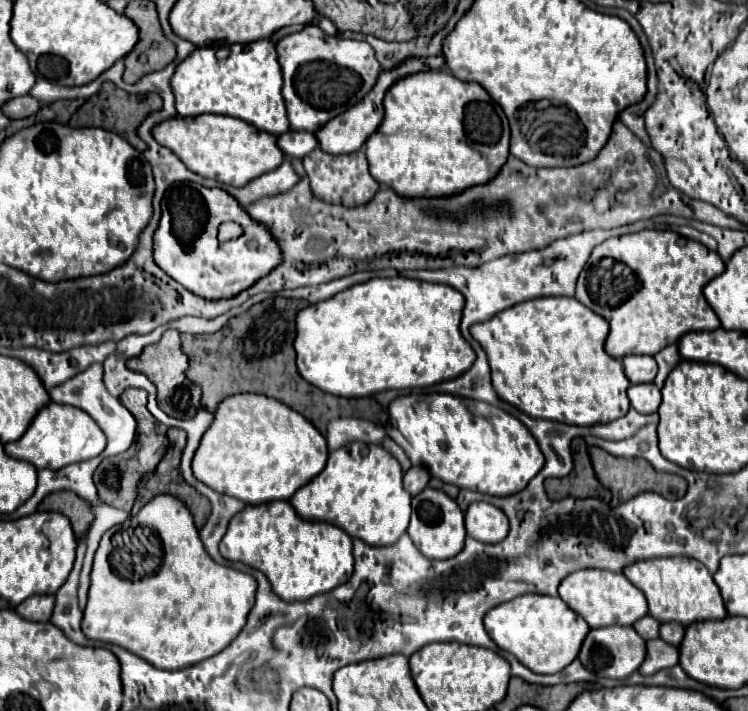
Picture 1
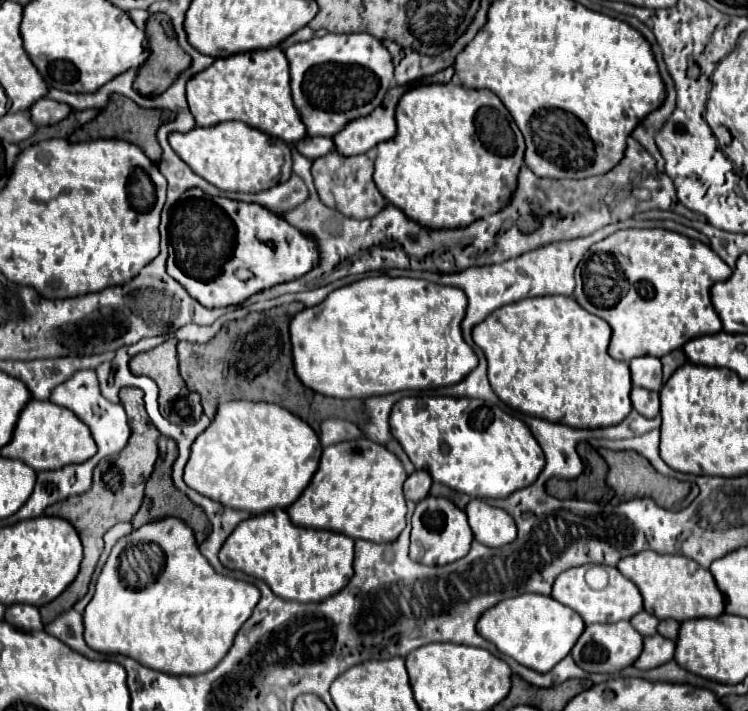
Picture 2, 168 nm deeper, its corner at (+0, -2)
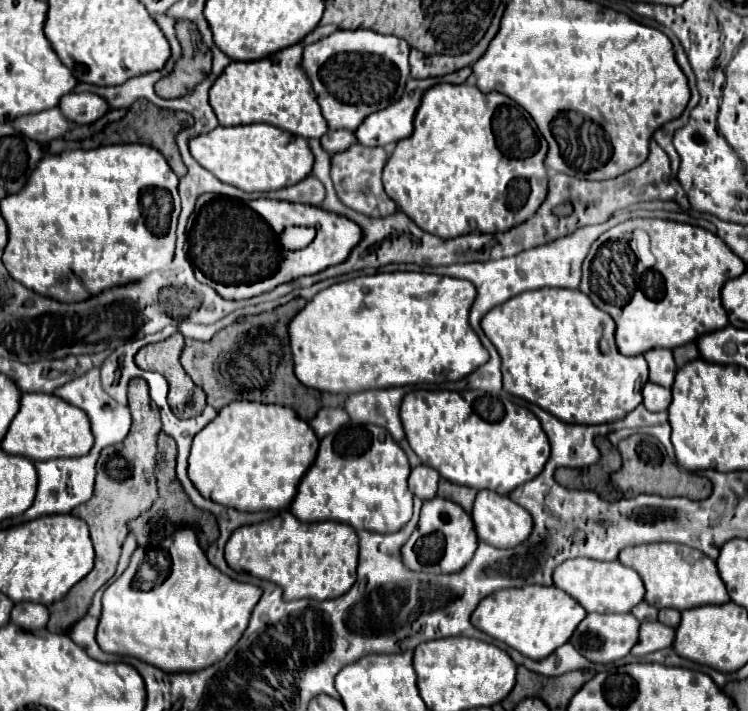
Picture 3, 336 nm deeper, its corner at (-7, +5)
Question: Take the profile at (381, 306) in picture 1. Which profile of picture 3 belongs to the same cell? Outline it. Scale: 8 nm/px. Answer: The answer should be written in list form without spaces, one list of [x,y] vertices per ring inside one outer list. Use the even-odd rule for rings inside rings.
[[[412,271],[334,283],[288,325],[294,373],[306,387],[328,393],[460,381],[488,361],[488,351],[468,323],[474,297],[470,281]]]

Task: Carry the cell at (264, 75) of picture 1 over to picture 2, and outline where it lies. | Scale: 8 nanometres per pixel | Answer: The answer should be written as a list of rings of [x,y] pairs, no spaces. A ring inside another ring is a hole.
[[[263,48],[219,58],[187,80],[187,104],[197,126],[213,126],[225,120],[241,120],[269,136],[295,144],[305,136],[305,126],[293,106],[289,88],[289,64],[281,48]]]

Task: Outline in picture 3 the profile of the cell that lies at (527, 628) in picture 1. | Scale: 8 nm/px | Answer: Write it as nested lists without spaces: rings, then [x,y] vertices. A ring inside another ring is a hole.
[[[524,585],[488,595],[484,601],[480,601],[470,621],[478,631],[506,643],[522,655],[532,659],[544,659],[548,657],[548,653],[552,653],[552,649],[558,649],[560,645],[564,645],[564,641],[570,639],[572,629],[576,629],[576,625],[584,617],[586,611],[578,605],[578,601],[572,599],[568,593],[560,591],[558,587]]]

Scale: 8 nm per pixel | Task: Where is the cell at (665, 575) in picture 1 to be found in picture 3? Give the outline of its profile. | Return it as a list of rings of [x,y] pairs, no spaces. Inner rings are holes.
[[[644,543],[636,547],[626,547],[620,551],[618,561],[632,567],[644,581],[646,601],[658,609],[672,607],[678,611],[692,609],[708,603],[726,603],[726,585],[718,575],[716,563],[702,551],[692,549],[682,543]]]

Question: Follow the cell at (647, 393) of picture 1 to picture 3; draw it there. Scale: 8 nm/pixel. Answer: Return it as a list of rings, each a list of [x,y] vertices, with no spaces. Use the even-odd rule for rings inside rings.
[[[650,381],[644,385],[642,395],[644,395],[642,403],[650,411],[666,411],[670,407],[670,401],[672,401],[670,389],[666,389],[662,385],[656,385],[656,383],[650,383]]]

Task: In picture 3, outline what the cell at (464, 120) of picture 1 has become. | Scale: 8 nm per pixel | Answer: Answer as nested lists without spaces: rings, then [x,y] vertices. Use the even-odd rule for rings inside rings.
[[[434,85],[424,95],[424,101],[416,113],[414,133],[406,141],[398,141],[384,167],[382,181],[388,197],[394,199],[398,209],[420,225],[420,229],[440,239],[454,239],[468,233],[502,233],[528,221],[548,195],[548,169],[544,165],[548,145],[528,111],[520,109],[522,107],[510,97],[496,91],[486,95],[476,85]],[[520,113],[530,119],[530,123],[524,123],[524,127],[518,125]],[[518,127],[522,129],[526,159],[510,155],[510,151],[520,151]]]

